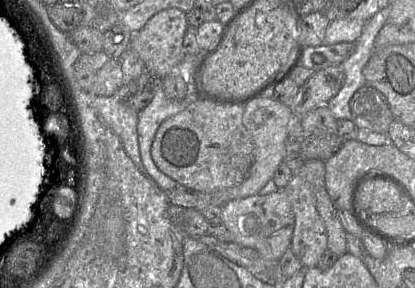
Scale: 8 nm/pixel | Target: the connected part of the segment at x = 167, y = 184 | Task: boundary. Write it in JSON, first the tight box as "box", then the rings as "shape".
{"box":[137,87,196,191],"shape":[[[188,87],[188,94],[182,100],[170,100],[167,98],[162,88],[157,88],[150,104],[146,106],[142,111],[138,112],[137,133],[138,133],[140,157],[149,175],[156,181],[158,186],[164,191],[169,191],[175,188],[178,185],[178,183],[173,179],[169,178],[168,176],[166,176],[164,173],[162,173],[154,163],[151,155],[151,147],[154,141],[154,137],[156,135],[159,126],[166,119],[181,112],[188,105],[190,105],[195,101],[196,98],[189,92],[189,87]]]}

